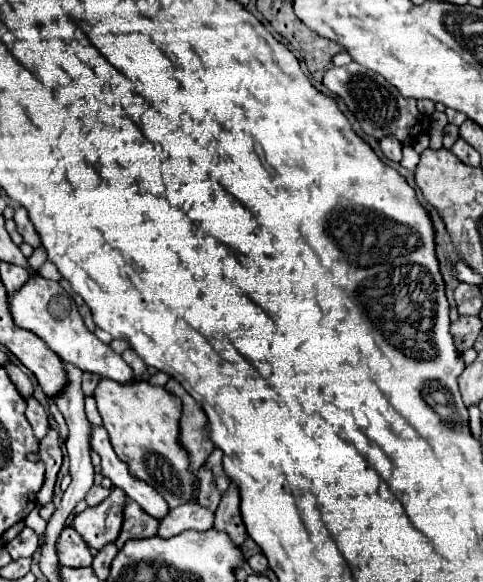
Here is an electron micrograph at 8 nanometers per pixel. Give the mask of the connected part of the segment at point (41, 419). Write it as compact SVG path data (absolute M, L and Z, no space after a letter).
M33 396L25 398L25 402L27 402L25 416L27 416L29 424L33 426L33 434L35 434L35 438L41 440L41 438L47 434L47 430L49 430L49 416L47 416L45 408L43 408Z

